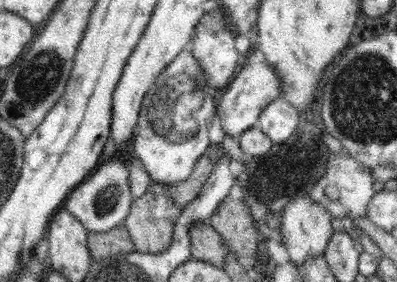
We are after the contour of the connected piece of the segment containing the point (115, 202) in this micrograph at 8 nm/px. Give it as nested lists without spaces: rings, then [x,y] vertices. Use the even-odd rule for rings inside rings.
[[[113,154],[109,162],[97,167],[72,189],[62,206],[88,231],[109,232],[125,221],[125,218],[131,212],[132,202],[129,169],[117,159],[117,155]]]

